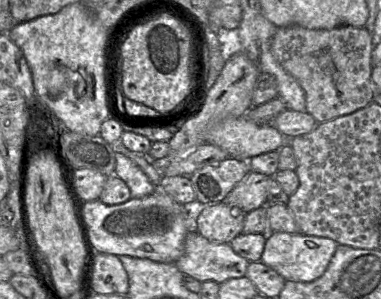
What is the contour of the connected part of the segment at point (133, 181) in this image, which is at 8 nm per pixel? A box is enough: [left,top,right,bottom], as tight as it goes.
[114,152,156,198]

